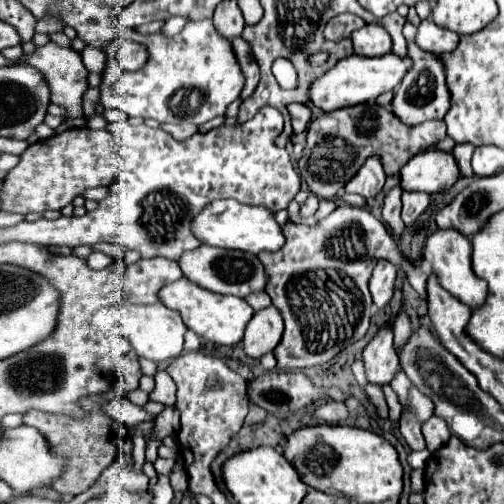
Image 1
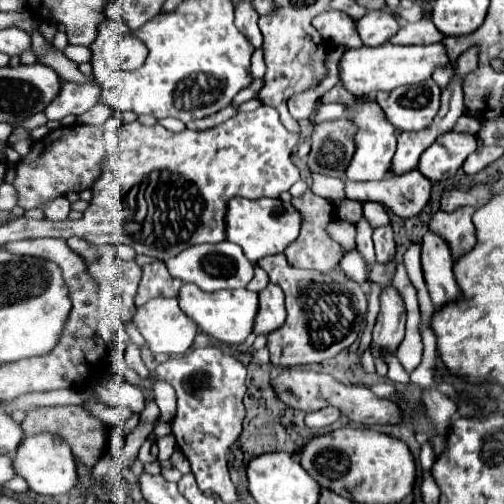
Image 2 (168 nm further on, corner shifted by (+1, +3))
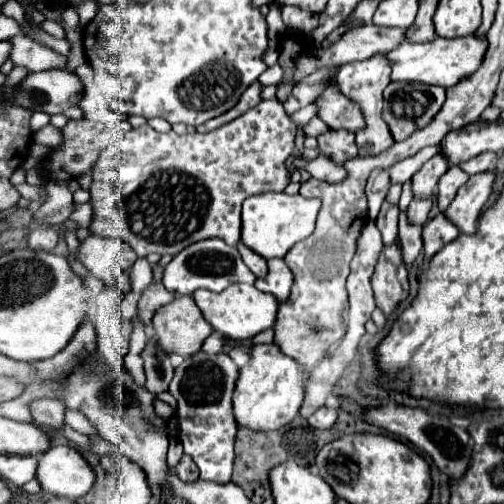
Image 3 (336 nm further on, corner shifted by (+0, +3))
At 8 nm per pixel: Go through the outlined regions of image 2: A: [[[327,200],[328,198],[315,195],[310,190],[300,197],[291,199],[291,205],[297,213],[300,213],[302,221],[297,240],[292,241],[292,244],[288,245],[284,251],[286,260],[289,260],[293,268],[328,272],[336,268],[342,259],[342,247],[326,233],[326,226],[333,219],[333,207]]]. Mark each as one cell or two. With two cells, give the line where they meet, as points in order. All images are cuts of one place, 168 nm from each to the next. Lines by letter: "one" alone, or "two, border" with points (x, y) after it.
A: one

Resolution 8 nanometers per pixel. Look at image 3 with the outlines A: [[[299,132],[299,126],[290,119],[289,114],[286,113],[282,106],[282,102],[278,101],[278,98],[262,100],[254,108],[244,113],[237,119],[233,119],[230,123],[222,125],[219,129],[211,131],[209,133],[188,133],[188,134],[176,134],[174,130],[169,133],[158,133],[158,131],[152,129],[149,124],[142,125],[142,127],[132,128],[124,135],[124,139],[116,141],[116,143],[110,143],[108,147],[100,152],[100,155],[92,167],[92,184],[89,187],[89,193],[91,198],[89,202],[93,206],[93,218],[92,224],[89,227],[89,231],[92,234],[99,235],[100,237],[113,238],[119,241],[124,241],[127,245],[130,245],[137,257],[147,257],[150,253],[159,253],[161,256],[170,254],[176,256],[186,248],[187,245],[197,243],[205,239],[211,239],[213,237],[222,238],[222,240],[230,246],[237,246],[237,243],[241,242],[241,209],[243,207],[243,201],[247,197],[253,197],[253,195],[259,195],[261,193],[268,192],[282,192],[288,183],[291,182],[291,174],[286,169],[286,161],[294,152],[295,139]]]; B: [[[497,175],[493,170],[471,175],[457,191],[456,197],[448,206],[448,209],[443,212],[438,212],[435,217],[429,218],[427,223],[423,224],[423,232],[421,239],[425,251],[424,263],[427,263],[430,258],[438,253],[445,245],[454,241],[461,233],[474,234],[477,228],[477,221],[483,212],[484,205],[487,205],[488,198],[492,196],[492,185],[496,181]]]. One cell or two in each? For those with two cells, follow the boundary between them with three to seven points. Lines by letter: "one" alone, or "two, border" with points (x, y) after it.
A: one
B: two, border (442, 214), (445, 214), (461, 232)

